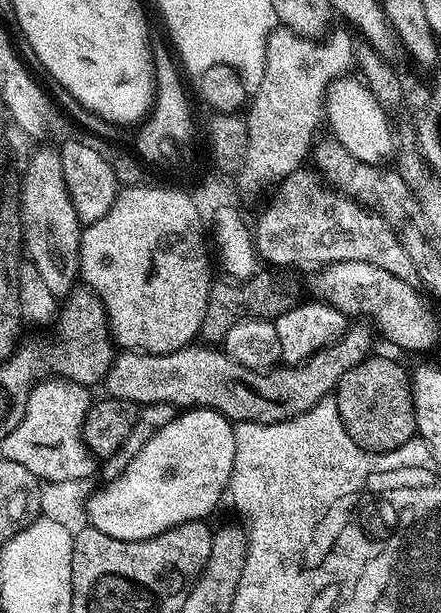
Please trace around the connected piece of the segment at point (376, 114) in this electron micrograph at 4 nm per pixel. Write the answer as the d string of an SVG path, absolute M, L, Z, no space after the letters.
M353 74L338 76L329 83L325 92L325 107L323 109L327 128L333 131L332 139L342 144L356 160L369 163L384 163L394 155L393 132L389 129L387 110L371 94L371 90L365 85L365 81Z

